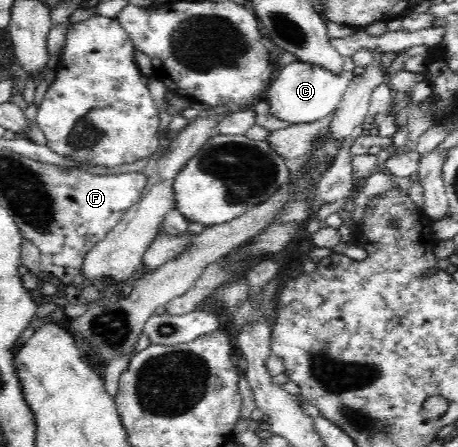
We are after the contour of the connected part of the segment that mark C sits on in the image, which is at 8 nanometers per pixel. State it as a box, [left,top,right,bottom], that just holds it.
[262,58,355,125]

